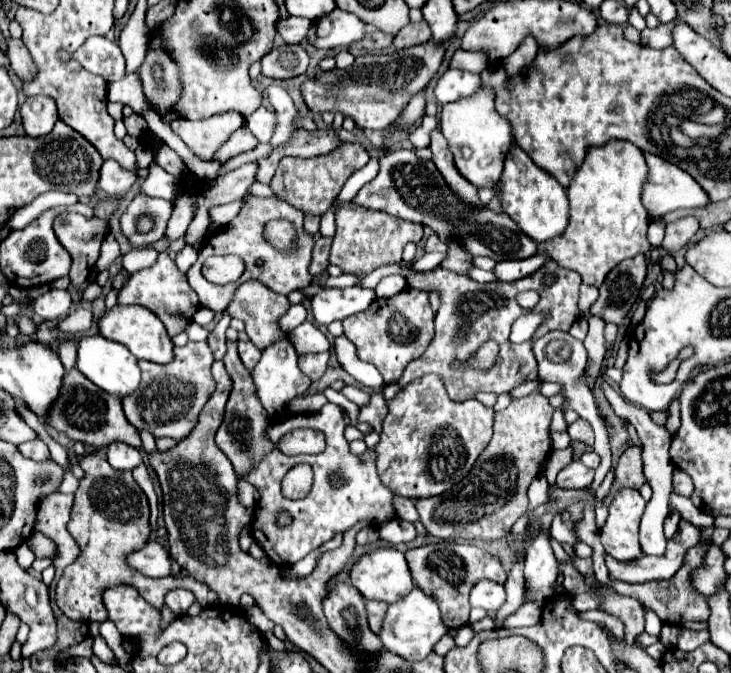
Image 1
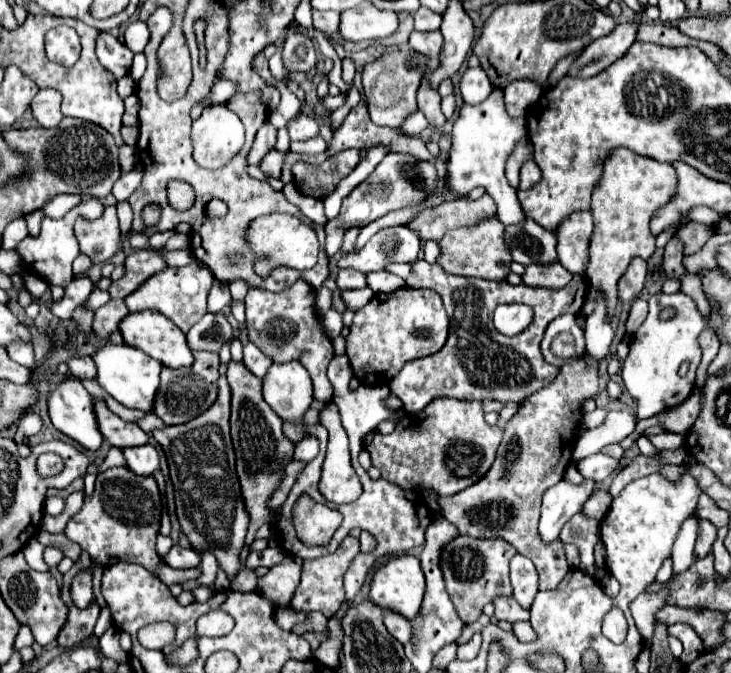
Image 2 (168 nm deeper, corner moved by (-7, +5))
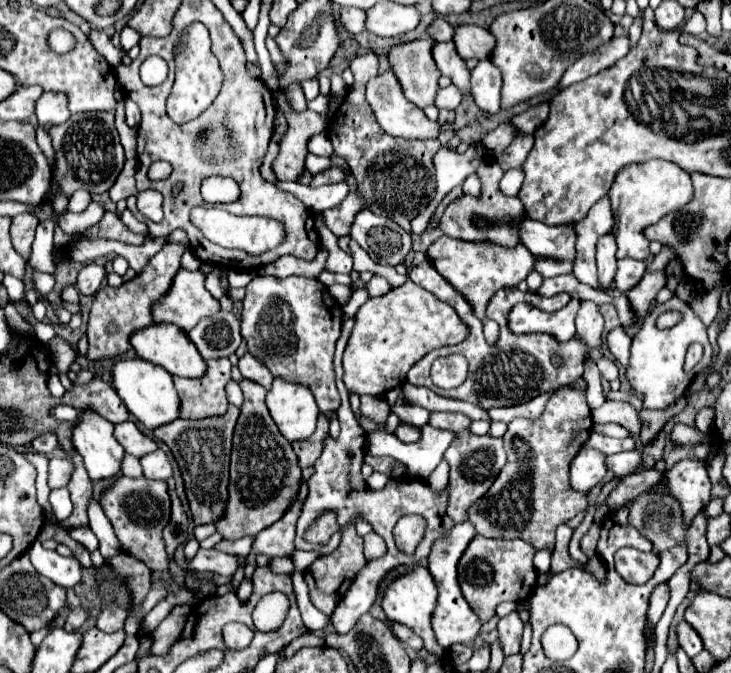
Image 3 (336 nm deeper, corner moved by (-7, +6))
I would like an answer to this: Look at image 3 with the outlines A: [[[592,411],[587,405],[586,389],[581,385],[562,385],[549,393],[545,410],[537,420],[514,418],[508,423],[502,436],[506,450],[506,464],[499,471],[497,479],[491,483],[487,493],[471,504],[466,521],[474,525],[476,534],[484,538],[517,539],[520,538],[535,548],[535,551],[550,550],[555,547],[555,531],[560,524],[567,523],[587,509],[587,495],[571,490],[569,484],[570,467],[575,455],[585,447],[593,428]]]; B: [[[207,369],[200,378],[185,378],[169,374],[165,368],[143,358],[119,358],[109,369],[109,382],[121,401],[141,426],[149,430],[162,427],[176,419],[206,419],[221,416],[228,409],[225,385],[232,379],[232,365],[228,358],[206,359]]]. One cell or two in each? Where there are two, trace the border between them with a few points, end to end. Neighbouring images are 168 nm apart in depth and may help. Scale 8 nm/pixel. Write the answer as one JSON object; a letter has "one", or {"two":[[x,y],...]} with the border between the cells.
{"A":"one","B":{"two":[[172,375],[173,386],[179,399],[179,418]]}}

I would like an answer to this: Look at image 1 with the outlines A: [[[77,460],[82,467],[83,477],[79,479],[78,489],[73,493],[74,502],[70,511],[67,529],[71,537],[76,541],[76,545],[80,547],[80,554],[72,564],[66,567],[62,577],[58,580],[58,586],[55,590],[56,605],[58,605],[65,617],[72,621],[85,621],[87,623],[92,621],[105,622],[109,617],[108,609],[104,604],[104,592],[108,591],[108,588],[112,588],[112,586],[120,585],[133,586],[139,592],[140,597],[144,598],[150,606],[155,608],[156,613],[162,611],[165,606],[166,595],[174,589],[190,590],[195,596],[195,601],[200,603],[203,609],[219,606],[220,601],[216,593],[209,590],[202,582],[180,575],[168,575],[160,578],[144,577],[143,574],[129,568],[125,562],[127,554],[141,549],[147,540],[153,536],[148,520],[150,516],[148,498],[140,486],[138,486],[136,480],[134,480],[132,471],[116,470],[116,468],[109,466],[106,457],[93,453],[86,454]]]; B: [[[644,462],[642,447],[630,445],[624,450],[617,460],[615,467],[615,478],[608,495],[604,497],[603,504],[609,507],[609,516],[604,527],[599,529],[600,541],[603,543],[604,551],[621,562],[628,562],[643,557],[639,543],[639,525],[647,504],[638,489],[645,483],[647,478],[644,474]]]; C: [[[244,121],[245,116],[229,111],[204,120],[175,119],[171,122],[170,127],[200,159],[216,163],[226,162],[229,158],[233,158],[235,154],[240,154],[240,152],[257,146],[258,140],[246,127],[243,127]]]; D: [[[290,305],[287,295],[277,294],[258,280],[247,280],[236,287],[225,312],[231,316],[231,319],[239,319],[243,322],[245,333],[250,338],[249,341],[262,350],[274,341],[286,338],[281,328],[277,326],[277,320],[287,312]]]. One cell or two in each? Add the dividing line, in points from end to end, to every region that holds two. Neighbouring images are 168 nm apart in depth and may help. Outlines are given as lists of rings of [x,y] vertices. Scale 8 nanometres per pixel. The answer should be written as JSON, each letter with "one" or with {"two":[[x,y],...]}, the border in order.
{"A":"one","B":{"two":[[637,490],[624,488],[609,503],[609,506]]},"C":{"two":[[242,127],[236,129],[217,148],[210,158],[211,160]]},"D":"one"}

